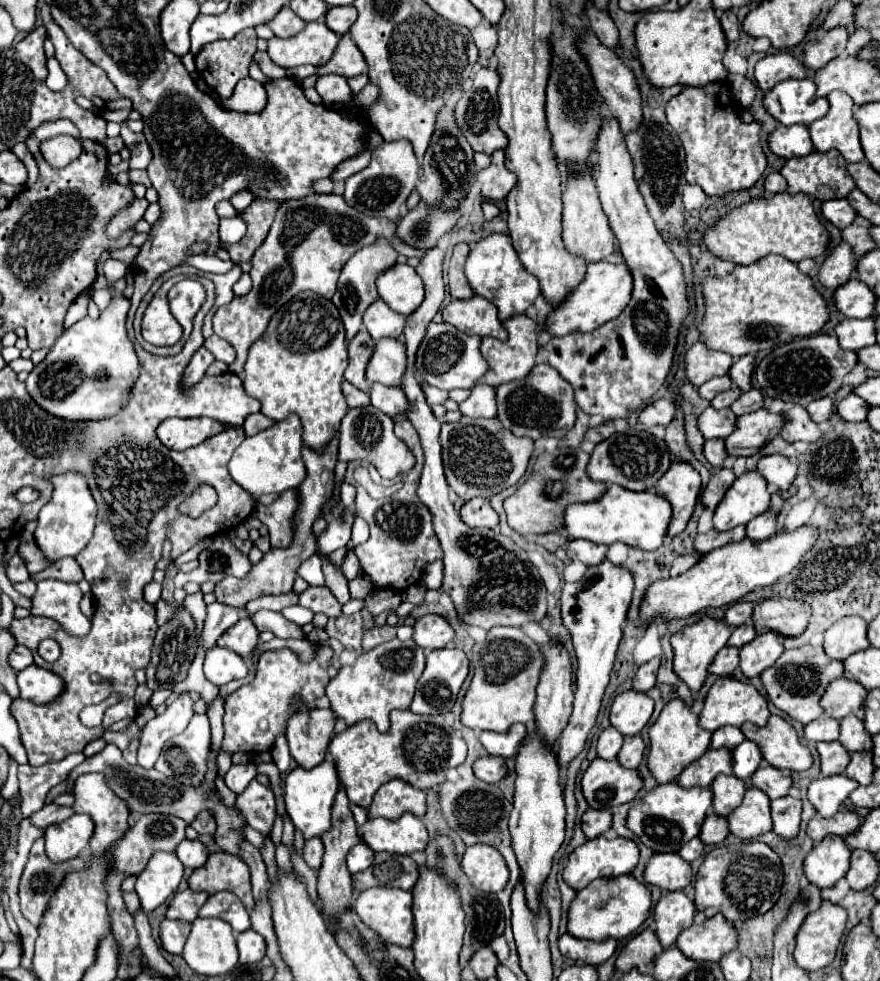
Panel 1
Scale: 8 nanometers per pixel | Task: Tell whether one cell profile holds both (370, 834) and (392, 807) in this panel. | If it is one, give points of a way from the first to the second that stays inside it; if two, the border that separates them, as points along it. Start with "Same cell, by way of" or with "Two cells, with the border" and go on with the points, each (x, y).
Two cells, with the border (368, 820), (382, 817), (389, 821), (396, 821), (401, 818), (401, 815), (406, 814), (422, 818)

